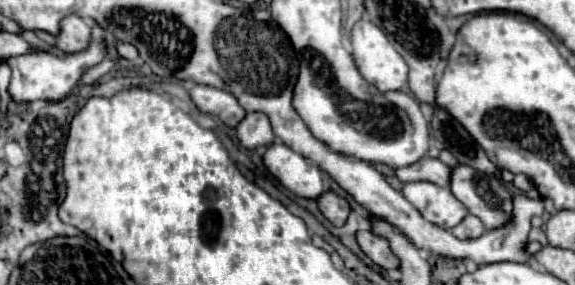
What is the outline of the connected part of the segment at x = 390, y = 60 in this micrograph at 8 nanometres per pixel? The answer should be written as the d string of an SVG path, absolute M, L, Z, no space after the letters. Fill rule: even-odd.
M361 18L355 22L351 30L351 44L353 44L353 60L361 76L373 84L379 92L391 92L391 90L403 90L407 86L407 64L403 56L393 48L393 44L387 40L381 28L377 28L367 18Z

